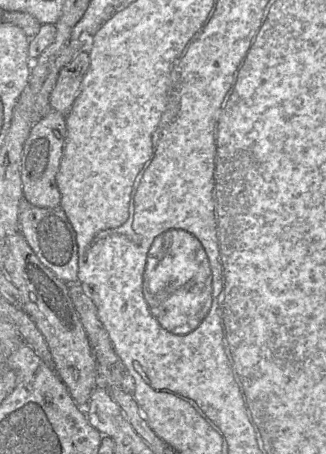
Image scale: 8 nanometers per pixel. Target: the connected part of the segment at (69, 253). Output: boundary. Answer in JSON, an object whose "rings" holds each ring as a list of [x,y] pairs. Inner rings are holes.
{"rings":[[[23,198],[18,217],[19,231],[39,261],[66,284],[79,281],[79,256],[76,234],[62,208],[36,207]]]}

